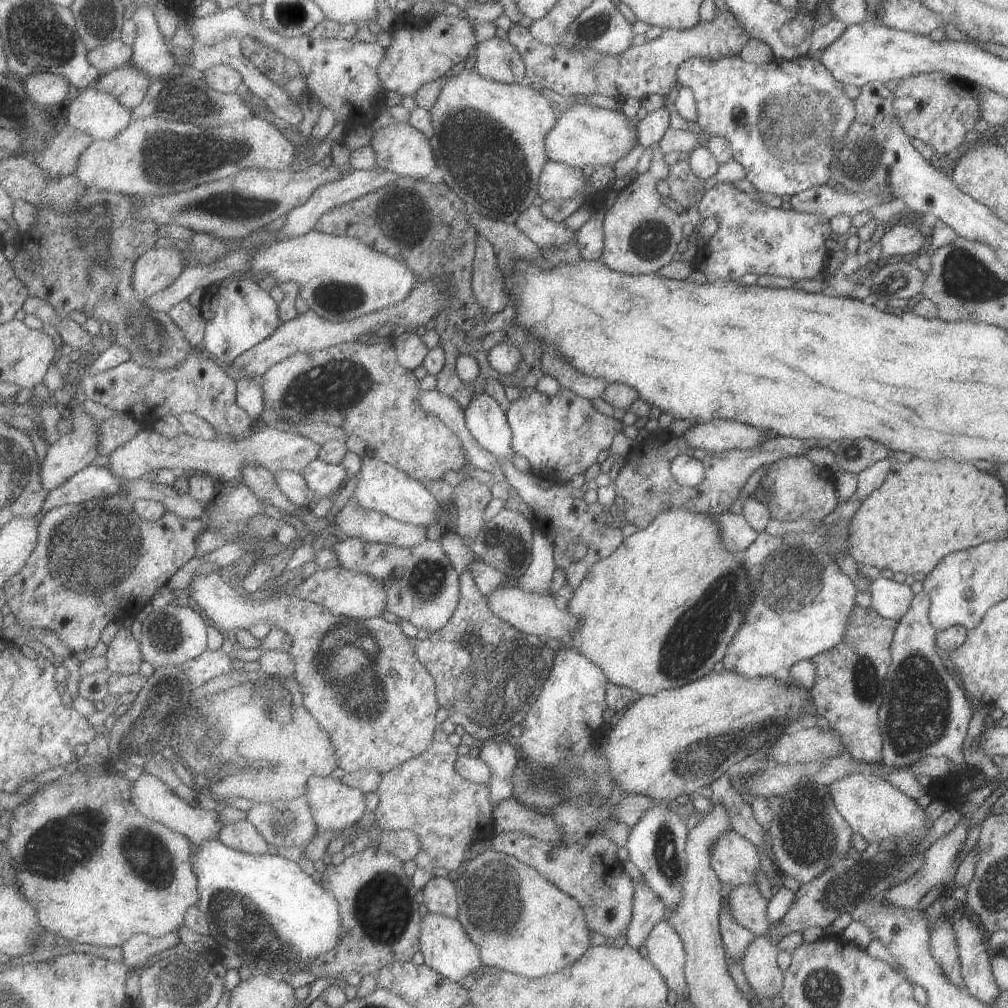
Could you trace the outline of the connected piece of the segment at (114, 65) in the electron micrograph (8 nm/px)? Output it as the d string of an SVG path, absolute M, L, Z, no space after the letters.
M121 38L114 42L106 42L104 46L89 50L89 57L94 66L97 66L105 74L113 70L124 68L134 63L135 47L126 44Z

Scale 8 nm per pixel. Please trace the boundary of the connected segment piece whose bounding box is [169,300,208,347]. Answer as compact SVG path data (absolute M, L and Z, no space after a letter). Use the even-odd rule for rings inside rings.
M185 300L177 304L169 313L182 327L194 347L206 344L208 320L201 306L194 306L190 300Z

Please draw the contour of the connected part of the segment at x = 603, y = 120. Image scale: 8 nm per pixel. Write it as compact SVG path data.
M574 104L567 107L546 140L550 160L565 162L574 168L582 168L586 164L592 164L594 169L605 165L613 166L638 143L638 132L633 126L634 122L635 120L620 112L594 105Z

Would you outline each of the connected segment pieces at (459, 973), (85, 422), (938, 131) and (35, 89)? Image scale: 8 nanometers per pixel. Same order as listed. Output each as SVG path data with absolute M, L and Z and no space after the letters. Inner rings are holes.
M425 910L422 924L421 952L424 954L425 962L428 966L435 968L444 976L462 983L462 980L468 978L470 974L481 970L482 966L485 965L484 960L482 960L481 946L474 942L465 924L462 924L459 918Z
M75 402L67 409L67 412L74 424L73 431L61 436L48 448L42 474L46 492L52 492L56 488L64 486L74 476L94 464L98 460L98 456L102 454L102 426L94 418L94 414L86 412L83 404L75 404Z
M939 72L910 75L893 91L898 122L910 138L924 140L936 155L948 154L964 143L964 134L982 118L976 85Z
M36 72L26 79L27 90L41 107L50 106L57 101L65 103L63 96L68 93L72 82L68 78L52 72Z

